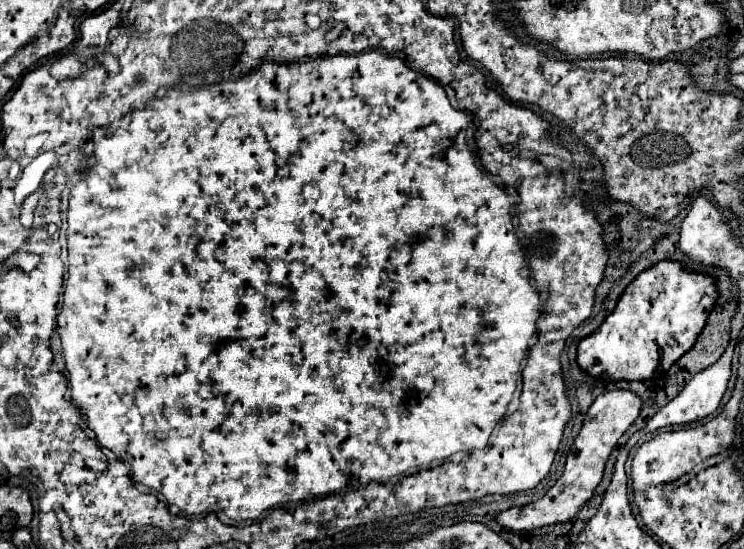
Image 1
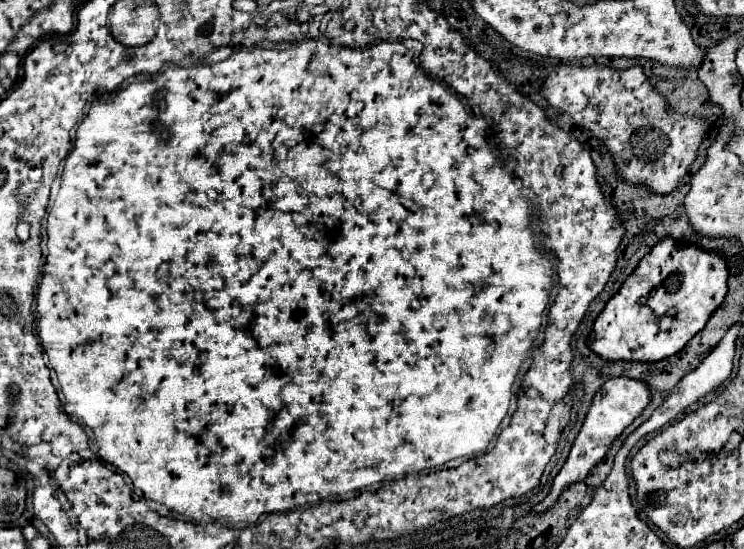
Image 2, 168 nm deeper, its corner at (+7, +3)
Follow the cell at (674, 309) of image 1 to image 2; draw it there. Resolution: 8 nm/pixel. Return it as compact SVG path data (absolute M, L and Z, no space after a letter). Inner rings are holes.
M662 239L652 251L638 263L634 273L622 283L620 291L606 303L604 311L598 315L592 327L592 335L588 339L588 345L592 343L596 351L600 351L600 357L606 361L644 361L654 363L660 359L666 359L670 355L676 355L682 351L682 347L706 325L714 309L722 303L724 295L728 291L728 267L724 259L716 253L706 253L698 247L684 245L676 239ZM670 275L678 275L680 287L676 293L668 293L664 287L664 281ZM670 309L676 309L674 315L668 315Z

